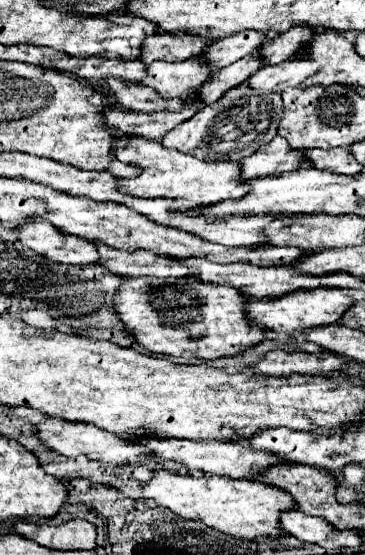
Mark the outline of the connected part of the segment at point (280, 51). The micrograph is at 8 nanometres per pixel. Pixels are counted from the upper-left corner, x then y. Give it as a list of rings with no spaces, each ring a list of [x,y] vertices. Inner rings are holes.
[[[292,27],[286,33],[266,39],[260,45],[258,55],[264,55],[264,63],[276,65],[276,63],[282,63],[282,61],[298,55],[300,47],[304,47],[310,39],[312,39],[310,27]]]

